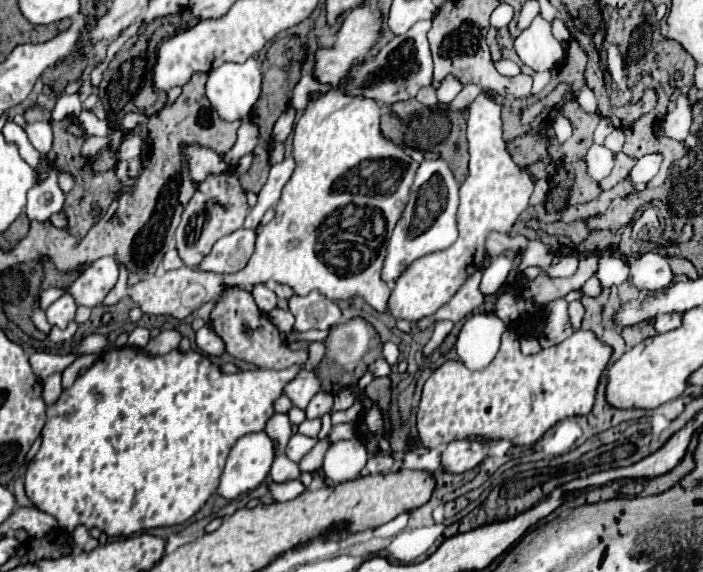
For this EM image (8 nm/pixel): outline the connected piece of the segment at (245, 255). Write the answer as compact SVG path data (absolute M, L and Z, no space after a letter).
M240 228L224 238L220 238L212 246L210 254L204 256L198 270L218 272L218 274L238 272L248 264L252 252L254 252L254 242L256 242L254 230L246 230L246 228Z

